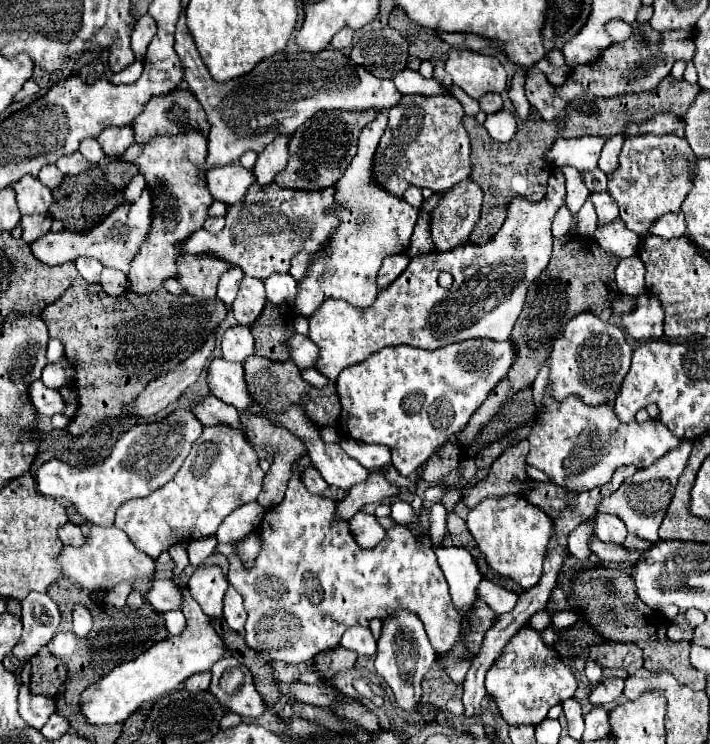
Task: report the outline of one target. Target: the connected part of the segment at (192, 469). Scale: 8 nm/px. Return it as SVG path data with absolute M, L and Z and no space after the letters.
M226 423L204 427L174 479L150 497L126 501L116 511L114 525L122 529L140 551L156 559L176 543L190 543L214 535L236 507L256 501L262 489L262 477L264 471L258 467L258 455L240 429Z

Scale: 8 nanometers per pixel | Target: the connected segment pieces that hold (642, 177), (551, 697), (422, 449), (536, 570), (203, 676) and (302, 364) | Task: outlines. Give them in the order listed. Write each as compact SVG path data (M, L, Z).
M634 135L628 137L620 151L620 165L608 175L608 193L620 207L626 229L644 237L650 227L666 213L676 213L686 199L694 177L694 151L686 137L670 135Z
M524 625L510 637L502 655L486 673L486 691L494 697L508 725L538 725L553 706L572 697L576 687L578 681L573 670L560 660L553 648L542 643L540 633L530 625Z
M464 341L446 345L434 351L428 349L416 349L408 345L396 345L396 347L384 347L372 357L364 359L358 365L348 367L338 375L336 389L342 403L342 415L340 415L340 427L346 435L350 435L356 441L362 443L378 443L388 445L392 449L392 465L404 475L412 475L426 459L448 439L452 439L456 433L460 433L470 415L484 403L486 395L492 391L492 385L504 377L508 371L508 365L512 365L514 349L512 341Z
M520 495L488 497L470 509L466 527L472 533L476 547L484 553L492 571L500 573L502 577L510 577L524 589L530 589L540 581L542 563L548 555L550 539L556 533L552 517L548 517L540 507L528 503Z
M206 671L206 673L196 673L196 675L192 675L192 677L188 677L186 681L184 681L184 689L188 691L188 693L200 693L200 691L206 691L208 689L208 685L210 685L210 671Z
M294 335L288 341L288 349L290 349L290 357L294 359L298 369L310 369L316 367L318 361L318 347L308 339L308 337L298 337Z

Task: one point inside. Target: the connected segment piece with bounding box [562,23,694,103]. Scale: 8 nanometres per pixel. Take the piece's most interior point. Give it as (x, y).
(639, 65)

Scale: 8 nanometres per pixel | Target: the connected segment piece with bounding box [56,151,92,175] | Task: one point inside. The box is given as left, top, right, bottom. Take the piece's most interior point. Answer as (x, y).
(74, 163)

